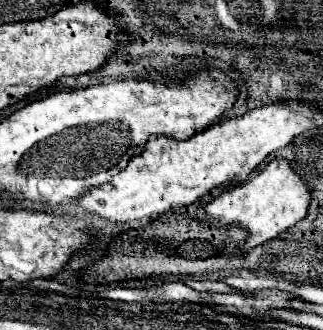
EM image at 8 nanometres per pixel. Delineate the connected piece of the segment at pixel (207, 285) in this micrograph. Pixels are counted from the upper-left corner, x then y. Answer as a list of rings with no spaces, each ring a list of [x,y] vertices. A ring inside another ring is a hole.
[[[185,278],[183,280],[183,284],[187,284],[189,288],[193,288],[193,290],[199,290],[199,292],[219,292],[219,294],[231,294],[233,290],[227,286],[227,284],[223,284],[223,282],[209,282],[209,280],[195,280],[195,278]]]

